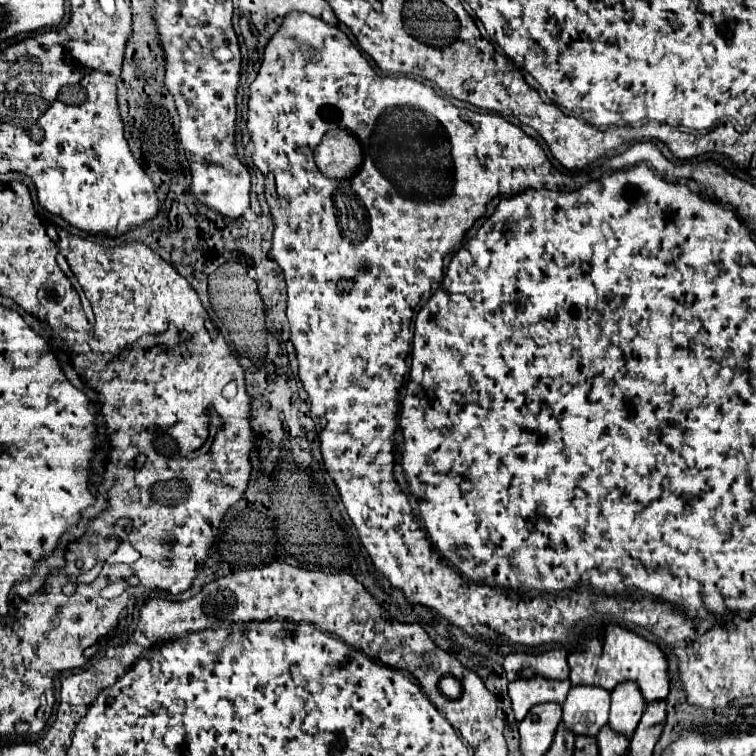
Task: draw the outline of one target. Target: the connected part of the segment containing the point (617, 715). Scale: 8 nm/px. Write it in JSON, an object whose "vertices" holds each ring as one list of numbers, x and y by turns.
{"vertices":[[619,685,619,689,611,693,609,727,619,735,631,737,645,711,643,707,643,697,639,697,639,689,635,689,635,685]]}

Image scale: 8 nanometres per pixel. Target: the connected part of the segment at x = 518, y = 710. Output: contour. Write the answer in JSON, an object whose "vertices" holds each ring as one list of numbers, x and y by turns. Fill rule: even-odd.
{"vertices":[[543,677,533,679,517,679,515,683,509,683,509,697,513,703,513,713,517,721,523,721,523,717,529,713,531,707,539,703,563,703,565,695,569,691,567,681,551,681]]}

